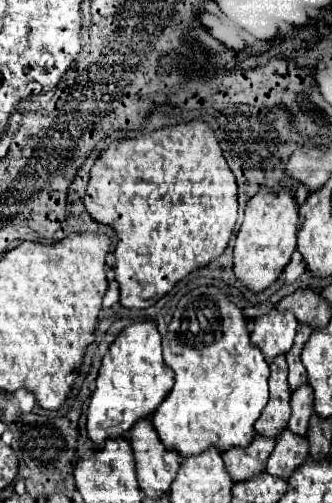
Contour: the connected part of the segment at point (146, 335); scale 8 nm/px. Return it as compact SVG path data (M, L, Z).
M140 321L140 323L132 323L130 327L126 327L116 341L110 345L108 355L102 359L102 367L96 379L96 391L90 397L90 407L88 407L88 437L92 439L92 449L102 449L102 443L108 437L128 437L132 431L132 425L136 425L136 421L146 419L154 413L154 409L158 409L158 405L164 401L164 397L170 393L172 385L174 385L174 373L172 369L168 369L168 365L162 359L162 337L156 329L156 323L150 321Z

